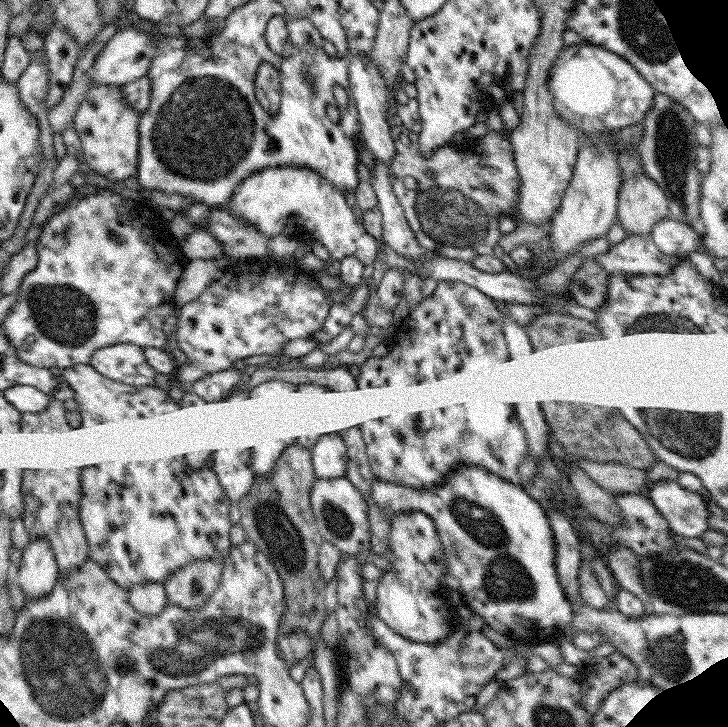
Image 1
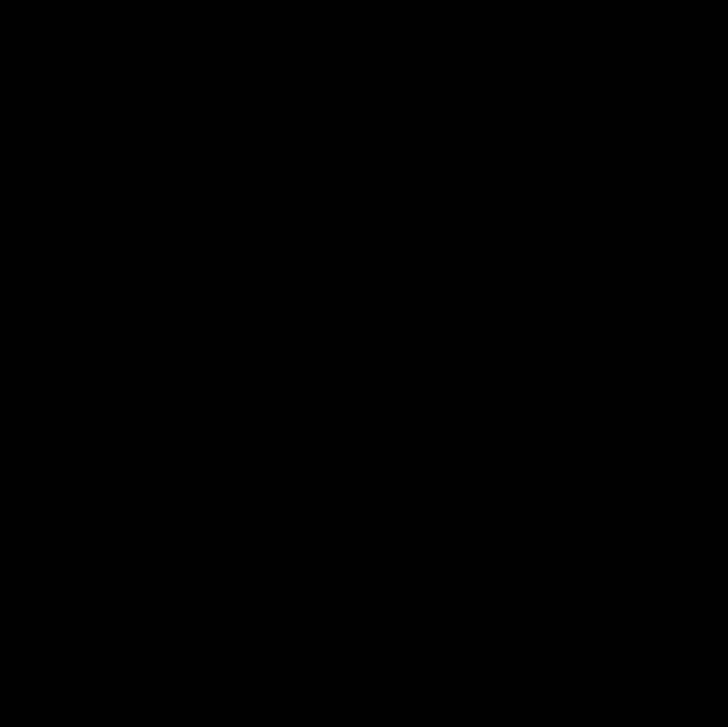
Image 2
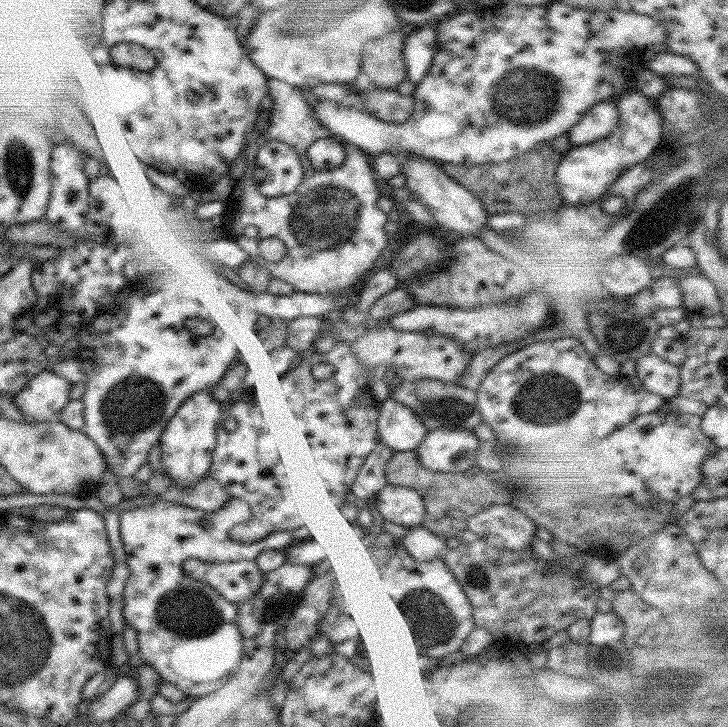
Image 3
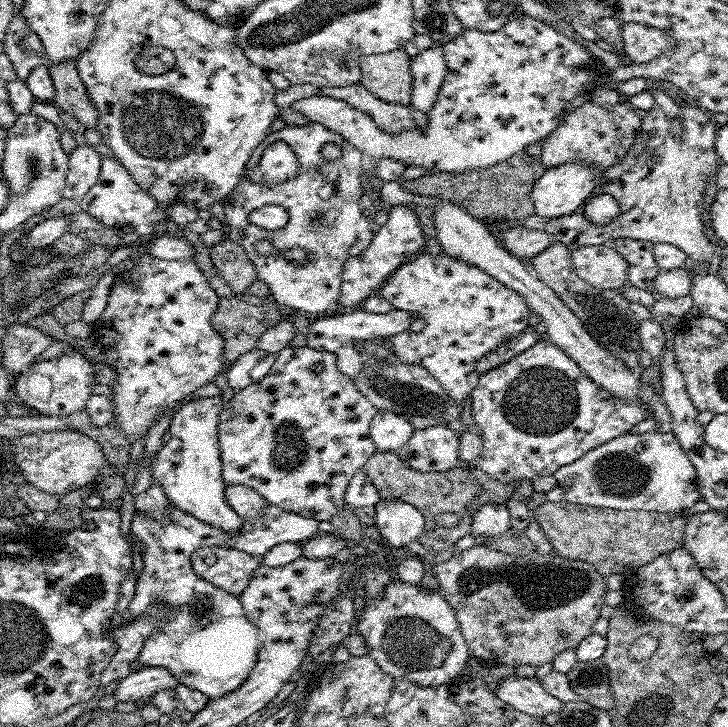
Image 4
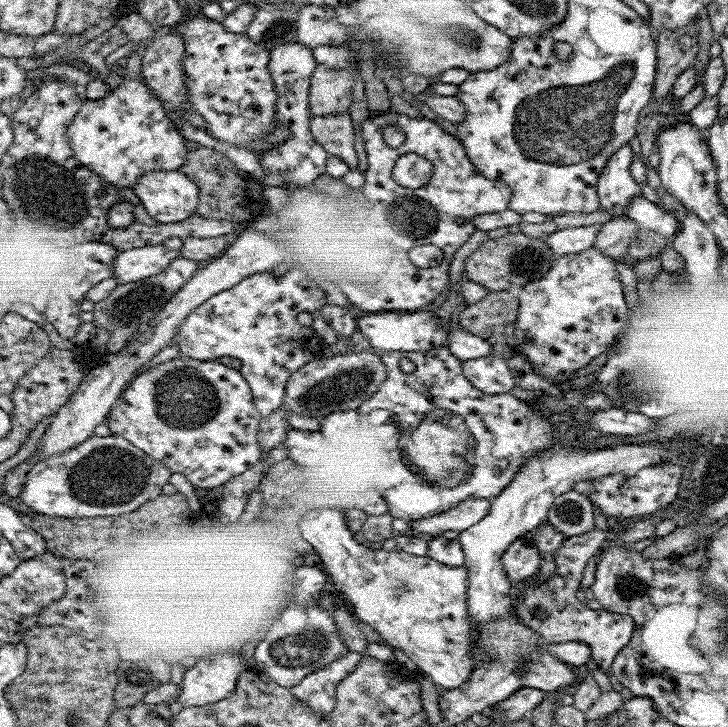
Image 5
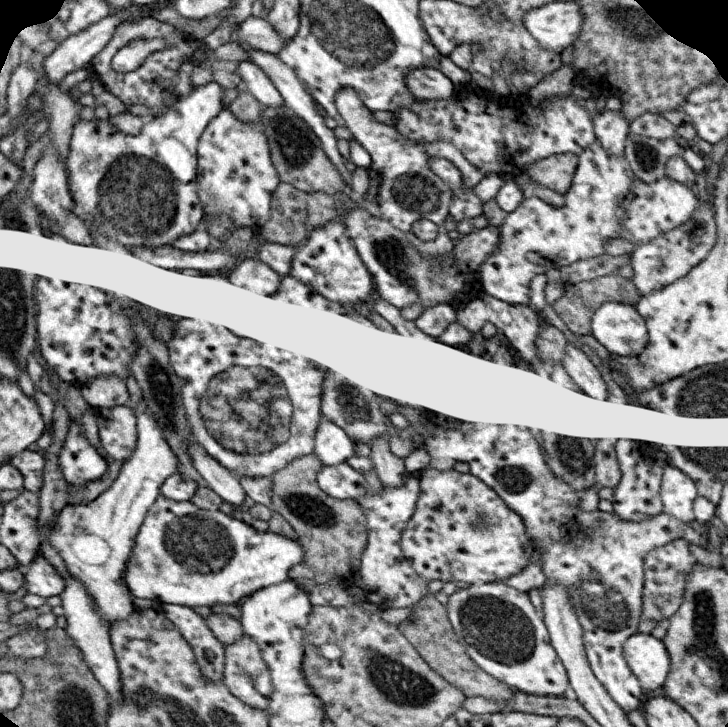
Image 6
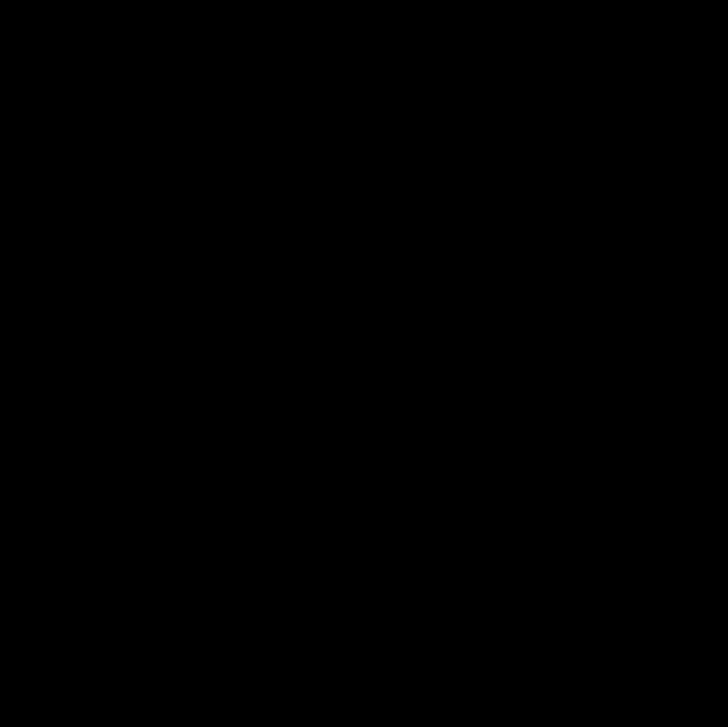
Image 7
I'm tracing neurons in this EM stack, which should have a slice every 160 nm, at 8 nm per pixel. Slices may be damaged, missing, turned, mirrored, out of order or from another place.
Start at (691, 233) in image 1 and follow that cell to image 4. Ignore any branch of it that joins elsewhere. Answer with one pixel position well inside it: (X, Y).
(428, 69)

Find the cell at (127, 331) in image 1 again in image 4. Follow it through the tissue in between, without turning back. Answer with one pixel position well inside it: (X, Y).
(207, 643)

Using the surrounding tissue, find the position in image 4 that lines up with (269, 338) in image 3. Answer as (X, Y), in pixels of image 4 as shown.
(256, 339)

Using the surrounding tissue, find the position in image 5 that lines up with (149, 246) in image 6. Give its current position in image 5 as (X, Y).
(598, 414)

